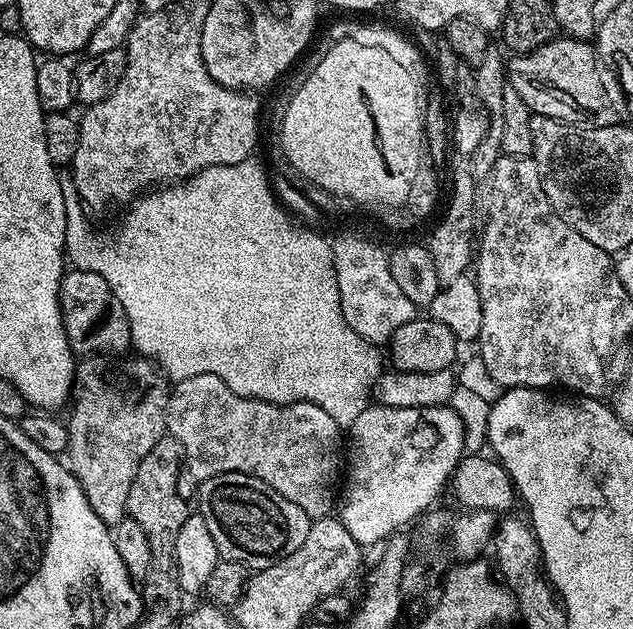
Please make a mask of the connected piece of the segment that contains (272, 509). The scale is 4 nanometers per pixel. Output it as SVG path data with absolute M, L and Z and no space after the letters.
M227 472L211 476L196 488L196 509L207 520L215 548L226 562L238 562L256 572L290 556L307 539L311 523L307 512L255 476Z

